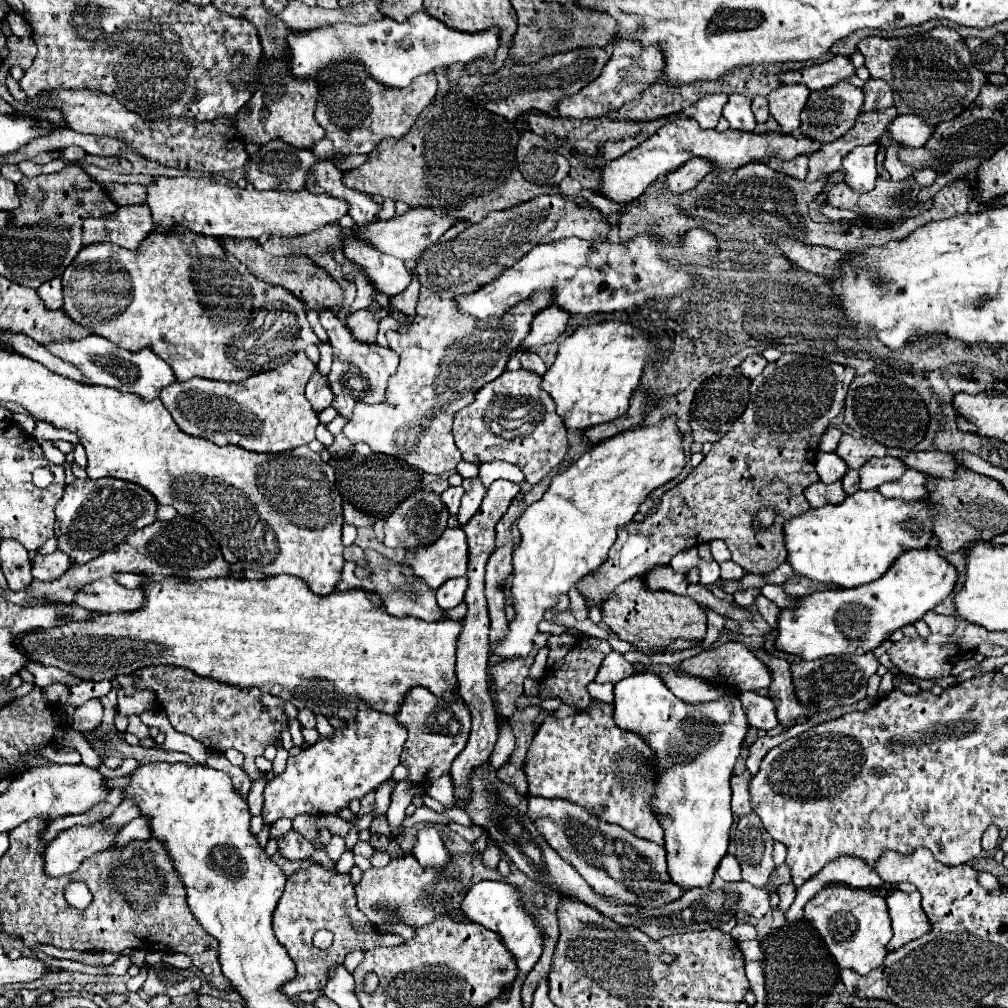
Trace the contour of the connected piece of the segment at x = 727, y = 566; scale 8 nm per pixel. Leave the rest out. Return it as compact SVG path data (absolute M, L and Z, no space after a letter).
M733 560L721 562L719 566L721 566L721 578L723 578L723 580L737 580L737 578L741 578L741 576L747 574L747 572L745 572L741 566L737 566Z

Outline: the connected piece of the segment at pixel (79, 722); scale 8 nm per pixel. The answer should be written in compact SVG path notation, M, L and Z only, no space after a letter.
M91 698L83 706L79 706L73 714L73 729L79 732L93 730L99 726L103 718L101 698Z

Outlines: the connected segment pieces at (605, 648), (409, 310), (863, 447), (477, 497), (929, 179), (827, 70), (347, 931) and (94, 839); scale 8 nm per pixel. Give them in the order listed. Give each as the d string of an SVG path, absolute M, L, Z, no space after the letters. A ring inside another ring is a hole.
M583 638L567 652L567 656L559 662L561 668L549 668L543 684L541 684L541 698L561 698L565 704L575 704L579 710L585 710L591 702L587 692L587 684L597 676L597 670L603 658L611 652L611 644L599 638Z
M413 274L413 280L411 280L411 284L405 288L405 292L401 292L399 296L393 298L393 306L395 306L399 312L407 314L407 324L411 324L411 320L413 320L413 316L415 316L417 298L419 298L419 280L417 280L417 276Z
M843 434L835 454L839 454L849 468L859 468L861 464L865 464L869 458L882 458L887 452L887 446L873 440L873 438L853 438L851 434ZM847 438L851 438L847 442ZM847 444L849 444L849 452L847 452Z
M479 476L465 478L463 488L465 488L465 494L463 494L463 500L461 500L461 508L457 512L457 518L459 518L461 526L465 522L469 522L469 518L477 512L477 508L481 506L481 500L485 498L485 492L487 492L487 488L479 480Z
M925 166L925 168L915 168L915 170L913 170L913 178L915 178L921 186L933 184L933 176L937 176L937 174L935 174L935 170L929 168L929 166Z
M835 56L829 62L815 64L811 68L803 68L799 72L781 74L783 84L805 84L811 90L831 88L843 80L855 76L855 66L847 56Z
M313 862L305 870L297 870L287 878L285 892L279 898L279 904L273 912L273 930L277 934L277 940L287 948L291 960L297 966L297 976L283 984L281 994L285 996L297 996L299 992L311 992L311 990L323 990L327 984L327 972L333 964L339 964L345 960L345 956L351 950L371 950L381 944L393 946L401 944L401 936L397 934L385 934L381 936L373 922L365 920L365 916L359 912L355 904L355 892L351 884L349 874L339 874L337 870L325 868L317 862ZM317 930L331 930L335 934L335 942L327 950L319 950L313 944L313 936Z
M97 820L85 826L73 826L69 830L59 832L57 838L47 846L45 874L73 874L85 858L113 846L119 832L121 826L109 828L105 820Z

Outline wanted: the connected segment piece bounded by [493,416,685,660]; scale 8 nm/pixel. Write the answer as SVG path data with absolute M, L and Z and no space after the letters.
M671 416L659 424L631 428L599 442L569 470L551 480L543 498L519 518L521 542L513 550L511 582L515 618L509 622L507 634L493 646L493 654L499 660L531 654L535 648L533 638L539 634L539 622L545 618L545 612L605 562L609 548L617 540L617 528L629 524L647 494L677 478L683 466L681 436Z

